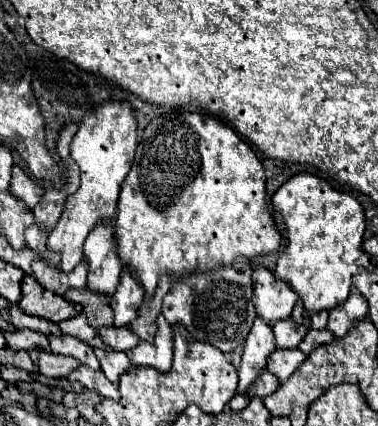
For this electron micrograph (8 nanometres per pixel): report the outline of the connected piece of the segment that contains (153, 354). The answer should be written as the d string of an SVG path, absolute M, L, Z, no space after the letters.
M165 317L159 319L159 331L155 343L139 343L131 353L131 363L135 367L153 367L161 373L169 373L171 357L173 357L173 333Z

